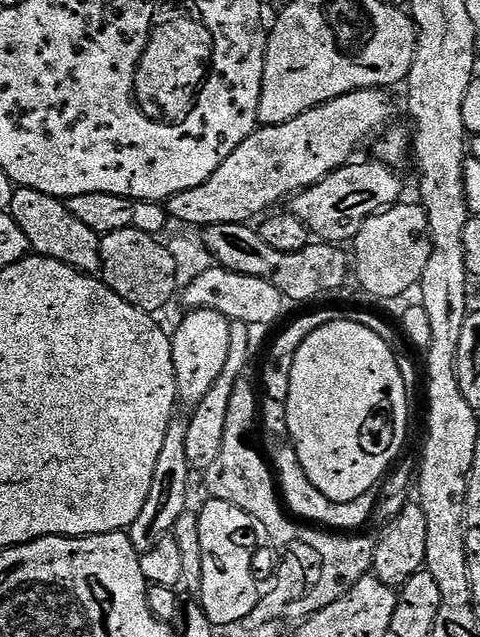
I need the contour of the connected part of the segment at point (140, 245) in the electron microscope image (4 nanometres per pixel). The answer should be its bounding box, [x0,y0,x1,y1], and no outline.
[100,227,179,314]

